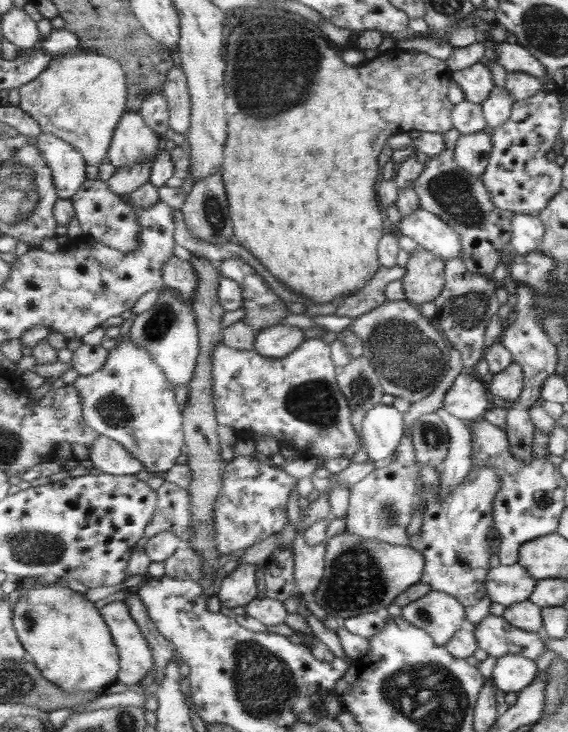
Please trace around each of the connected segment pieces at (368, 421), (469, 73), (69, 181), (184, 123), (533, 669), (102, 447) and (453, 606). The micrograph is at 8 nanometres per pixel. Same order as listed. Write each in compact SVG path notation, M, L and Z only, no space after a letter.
M380 403L365 416L363 439L369 457L386 460L397 453L404 438L405 413Z
M479 62L470 68L454 71L454 80L464 90L465 98L474 104L482 104L496 86L489 68Z
M42 133L39 148L53 171L60 199L73 200L88 180L88 162L70 141L52 133Z
M174 66L169 72L165 94L170 104L171 126L178 134L186 136L193 126L193 96L183 66Z
M507 655L497 658L491 678L495 681L496 687L505 693L519 693L533 683L538 670L537 664L528 657Z
M104 435L91 447L90 458L100 471L116 476L136 475L146 469L123 444Z
M431 590L403 608L403 616L434 637L438 645L448 645L468 619L466 605L449 592Z

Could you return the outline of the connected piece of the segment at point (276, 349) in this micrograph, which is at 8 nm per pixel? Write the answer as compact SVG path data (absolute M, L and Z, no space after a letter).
M276 325L258 332L255 350L264 356L286 358L306 342L306 332L298 326Z

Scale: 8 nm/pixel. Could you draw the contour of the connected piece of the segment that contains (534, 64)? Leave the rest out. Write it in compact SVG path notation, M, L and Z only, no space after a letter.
M508 39L496 44L496 59L500 66L504 67L509 72L526 72L535 76L544 83L544 78L548 76L546 67L532 56L528 49L520 46L516 41Z

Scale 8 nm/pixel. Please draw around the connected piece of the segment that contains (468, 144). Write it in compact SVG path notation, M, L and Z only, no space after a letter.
M485 132L476 134L461 134L457 148L457 162L473 175L481 179L488 167L492 148L492 139Z

